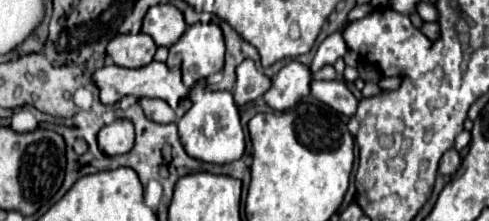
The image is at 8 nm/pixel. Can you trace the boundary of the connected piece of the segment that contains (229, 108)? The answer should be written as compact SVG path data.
M204 91L194 97L192 107L178 121L178 133L186 153L204 163L232 163L244 153L244 131L240 125L238 107L230 91Z

